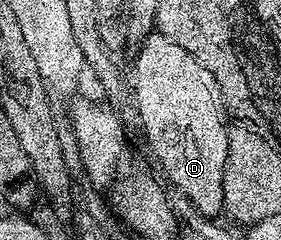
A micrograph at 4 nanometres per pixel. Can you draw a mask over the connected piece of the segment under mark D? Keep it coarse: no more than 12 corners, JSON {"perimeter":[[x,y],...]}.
{"perimeter":[[153,31],[130,93],[167,184],[224,213],[230,118],[194,59]]}

